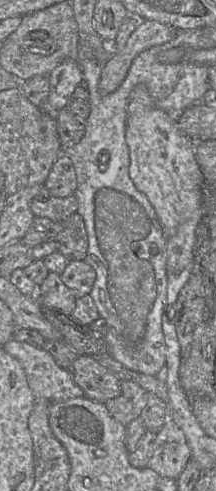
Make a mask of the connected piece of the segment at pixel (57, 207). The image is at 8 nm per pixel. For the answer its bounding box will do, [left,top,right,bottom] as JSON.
[30,190,78,222]

